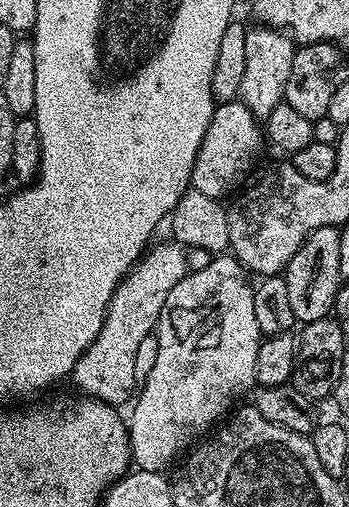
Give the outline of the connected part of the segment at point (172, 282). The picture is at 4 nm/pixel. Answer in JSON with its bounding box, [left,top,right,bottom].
[71,241,189,405]

